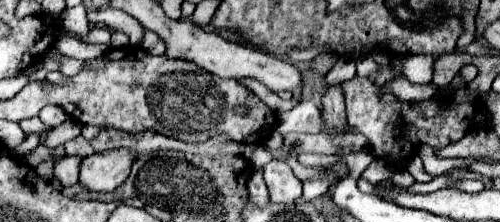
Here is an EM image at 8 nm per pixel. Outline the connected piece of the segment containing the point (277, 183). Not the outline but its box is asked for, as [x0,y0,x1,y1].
[263,160,302,202]

